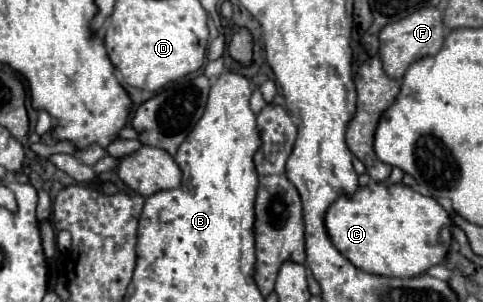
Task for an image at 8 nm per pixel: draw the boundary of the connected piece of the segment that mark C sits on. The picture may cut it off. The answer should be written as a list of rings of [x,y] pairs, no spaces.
[[[369,183],[369,187],[357,189],[351,195],[339,197],[325,217],[327,233],[333,245],[359,269],[385,277],[417,277],[441,263],[451,245],[453,221],[449,213],[433,199],[425,197],[403,183]]]

